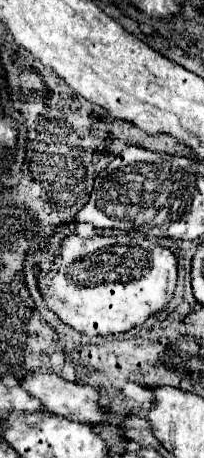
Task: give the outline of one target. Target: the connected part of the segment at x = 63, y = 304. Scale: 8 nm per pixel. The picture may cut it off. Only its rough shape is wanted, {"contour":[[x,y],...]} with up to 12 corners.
{"contour":[[143,235],[79,237],[39,273],[59,319],[127,333],[163,311],[177,255]]}

